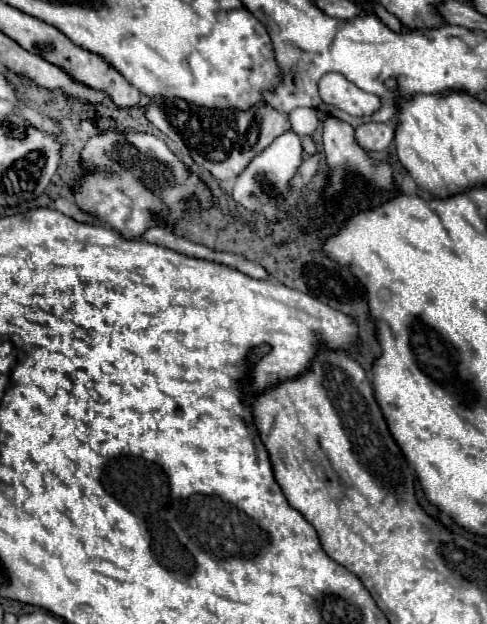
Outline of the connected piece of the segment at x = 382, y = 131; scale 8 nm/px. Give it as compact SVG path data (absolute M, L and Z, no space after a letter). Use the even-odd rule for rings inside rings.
M368 122L354 128L354 138L358 146L362 146L368 152L384 150L394 140L394 126L382 124L382 122Z

